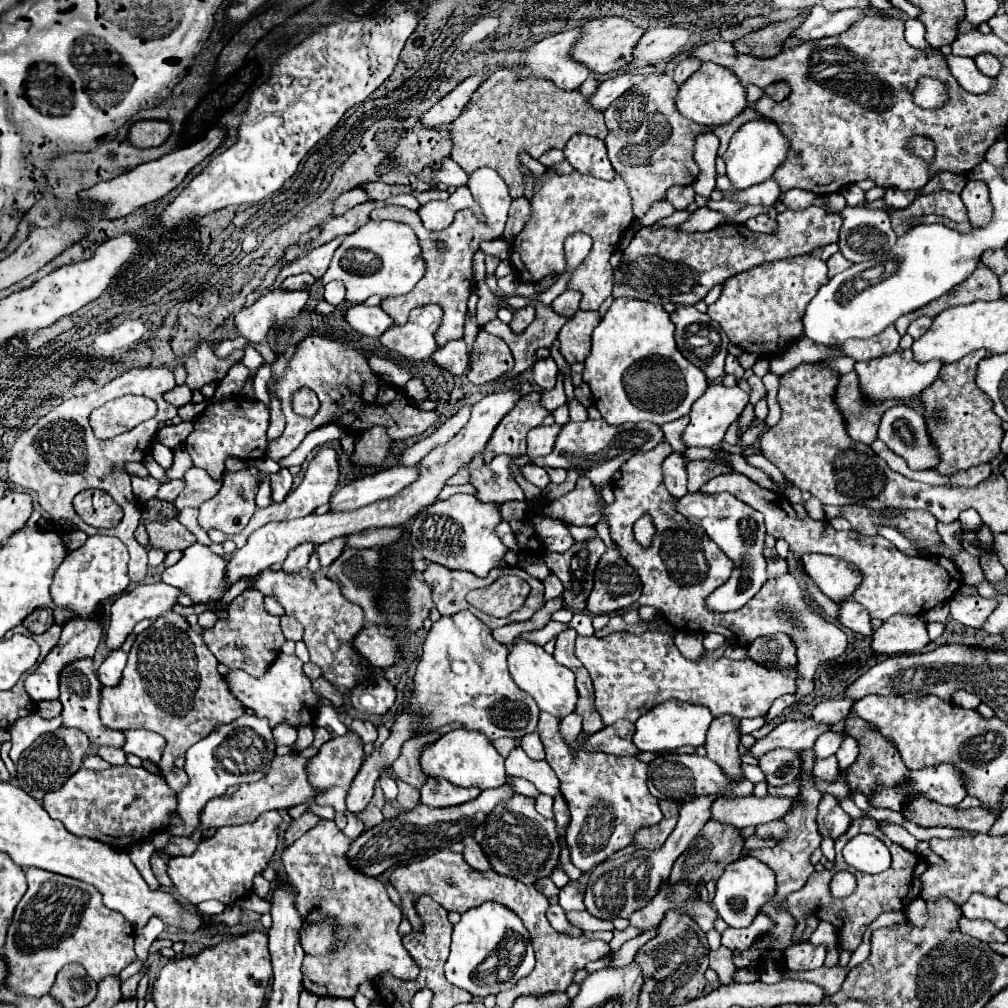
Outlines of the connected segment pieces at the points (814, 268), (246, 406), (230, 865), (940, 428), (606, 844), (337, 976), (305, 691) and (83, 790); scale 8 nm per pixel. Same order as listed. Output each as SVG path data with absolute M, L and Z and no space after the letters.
M814 255L788 257L758 265L724 281L722 295L708 307L708 315L718 321L730 341L744 351L766 355L780 355L786 347L802 335L804 307L816 295L818 287L828 281L826 263Z
M231 397L210 403L204 413L194 421L194 431L188 435L184 449L192 457L192 463L204 469L214 481L222 483L224 461L230 455L240 459L264 459L266 457L266 429L268 429L268 407L256 399Z
M268 811L262 813L254 823L218 828L213 837L202 839L198 843L198 849L190 857L170 857L168 875L174 887L192 905L198 905L206 899L216 899L230 905L238 897L248 895L252 891L254 875L264 871L278 845L276 827L280 823L280 811Z
M974 351L956 363L944 365L938 379L920 395L930 441L940 453L940 461L936 465L940 475L956 475L964 469L986 463L1000 453L1000 441L1004 435L1000 427L1002 421L994 415L990 399L984 397L984 393L974 383L976 365L984 357L988 357L986 351Z
M540 713L538 733L546 749L546 761L556 771L560 779L560 791L570 809L570 825L566 829L570 859L580 871L590 871L618 849L630 845L640 829L658 825L664 815L658 807L658 799L648 791L646 763L638 761L636 757L584 753L578 749L580 741L586 737L584 733L574 743L578 751L578 757L574 759L570 747L560 737L558 723L560 719L552 717L550 713Z
M320 819L316 827L282 853L286 877L298 891L296 907L302 919L318 923L326 917L336 917L336 933L341 943L338 951L326 957L306 955L302 963L304 989L318 997L354 997L360 983L380 977L380 973L414 981L420 971L400 941L400 909L390 901L386 885L378 877L372 879L350 865L346 859L350 843L332 819Z
M280 653L280 657L272 663L270 671L262 677L252 677L252 675L244 673L242 669L236 669L236 671L228 671L228 675L224 679L228 681L232 695L238 701L242 701L246 707L250 707L256 715L268 717L272 727L282 721L288 721L290 725L296 725L296 727L310 725L310 723L314 723L314 717L316 717L318 697L314 695L314 691L310 687L310 679L302 671L302 665L304 663L296 655Z
M132 765L110 767L106 771L82 767L60 789L48 791L42 797L48 815L62 821L72 835L98 839L116 849L144 841L152 833L168 827L168 817L176 811L176 801L176 791L164 785L162 775Z

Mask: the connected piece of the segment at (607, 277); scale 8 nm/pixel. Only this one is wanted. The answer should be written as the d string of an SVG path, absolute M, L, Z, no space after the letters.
M576 171L558 177L549 177L545 173L532 177L541 183L541 188L530 199L532 219L512 243L512 267L516 269L518 279L524 283L538 283L544 277L552 275L552 271L564 273L566 237L576 231L588 233L594 241L592 251L586 261L574 271L574 277L568 287L582 291L584 297L580 309L598 311L598 307L612 295L614 287L614 269L610 267L608 259L614 253L622 233L634 221L628 185L624 185L622 177L616 177L614 181L602 181Z

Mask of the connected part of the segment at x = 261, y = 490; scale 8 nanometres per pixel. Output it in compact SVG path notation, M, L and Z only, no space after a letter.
M264 475L264 481L260 483L258 487L258 493L256 493L256 505L258 507L268 507L272 503L272 487L270 487L270 477Z

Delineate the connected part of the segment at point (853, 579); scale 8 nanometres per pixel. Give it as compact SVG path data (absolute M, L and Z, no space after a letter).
M820 553L804 555L802 565L806 575L820 587L820 591L836 603L846 601L862 579L854 565L850 569L846 561Z

